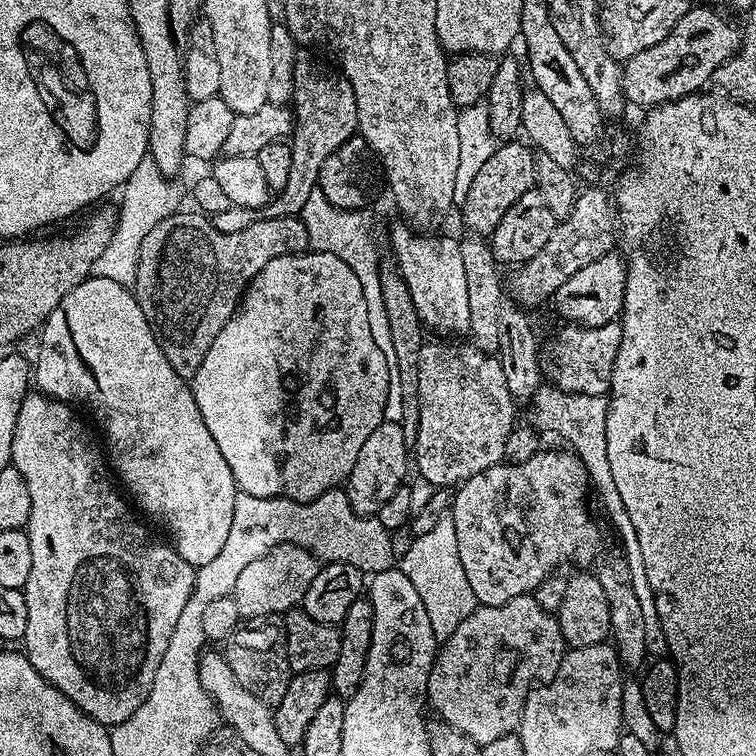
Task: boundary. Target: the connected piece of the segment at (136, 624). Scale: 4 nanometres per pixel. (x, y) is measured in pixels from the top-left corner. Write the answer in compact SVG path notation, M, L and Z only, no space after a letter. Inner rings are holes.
M32 390L22 402L22 406L18 410L18 426L14 426L11 467L16 468L18 474L22 474L22 478L26 478L26 486L30 490L30 518L26 531L30 538L30 558L34 558L34 566L30 566L30 578L22 590L26 598L26 634L22 641L22 648L28 661L34 666L34 670L38 670L38 674L42 674L42 678L46 678L46 682L50 682L66 698L70 698L70 702L74 702L74 706L78 706L78 710L82 710L87 716L97 720L99 724L115 726L126 722L126 718L130 718L130 714L134 714L134 710L138 710L138 706L142 706L142 702L146 702L146 698L150 694L150 686L154 686L158 666L162 663L162 654L166 654L172 641L174 626L178 626L178 618L194 590L196 569L190 562L186 562L186 558L182 558L176 553L176 549L172 547L171 543L165 542L163 539L161 539L162 541L155 540L152 537L151 530L143 524L145 521L133 511L129 501L118 491L101 445L98 440L98 445L96 445L91 430L76 417L75 410L77 411L71 403L53 400L51 396L46 396L39 390Z

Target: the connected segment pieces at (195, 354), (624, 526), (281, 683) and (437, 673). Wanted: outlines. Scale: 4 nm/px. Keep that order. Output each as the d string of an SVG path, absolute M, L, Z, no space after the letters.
M177 210L167 216L146 238L142 238L142 250L138 250L138 274L134 285L134 295L146 322L152 327L161 350L166 354L166 362L174 366L178 375L190 378L202 366L206 350L218 338L222 326L230 322L236 313L240 297L244 295L248 284L274 258L293 256L299 252L309 251L306 226L299 215L276 218L258 218L253 224L240 228L237 232L223 232L215 228L213 221L199 211L183 212Z
M541 386L533 394L530 401L530 408L536 415L536 424L544 432L557 432L565 440L567 447L579 456L585 469L588 471L588 479L591 487L600 495L600 500L604 503L604 508L608 511L608 520L616 527L616 532L620 535L619 551L624 557L626 566L630 566L630 582L634 586L634 594L638 597L638 602L642 606L642 615L646 617L646 650L648 656L660 658L667 653L668 643L666 634L662 634L662 622L658 622L658 606L654 606L654 590L650 590L650 582L646 582L646 566L642 562L642 550L638 546L638 534L634 534L634 522L630 522L630 514L626 514L626 506L622 506L622 497L618 494L618 486L614 486L614 478L610 475L610 457L606 451L606 414L608 413L608 396L591 396L581 392L563 392L561 388L555 386Z
M264 622L261 628L247 628L241 626L228 635L222 644L224 661L234 670L234 678L254 694L262 702L270 706L282 702L282 694L286 694L286 686L294 675L288 667L288 655L286 654L286 638L283 627L276 622Z
M535 595L519 596L509 604L493 608L477 606L458 630L439 645L436 660L426 677L427 703L439 719L454 726L454 730L462 730L475 744L483 746L494 742L494 738L513 735L519 729L520 715L530 689L541 678L551 678L555 674L565 651L559 619L538 606Z

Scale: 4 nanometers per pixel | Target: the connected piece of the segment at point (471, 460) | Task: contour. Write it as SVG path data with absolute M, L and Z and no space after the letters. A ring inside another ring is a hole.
M438 342L423 345L419 362L420 424L414 447L414 468L426 483L436 488L451 489L464 481L482 474L490 466L505 459L508 439L514 436L514 408L516 401L508 390L508 384L500 361L495 355L482 351L471 342Z

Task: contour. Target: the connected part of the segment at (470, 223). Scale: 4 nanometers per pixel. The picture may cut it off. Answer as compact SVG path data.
M504 142L496 146L490 158L483 163L482 170L474 177L470 192L462 205L464 224L469 233L485 238L491 237L498 222L502 222L502 214L522 198L531 188L536 187L536 157L527 143Z

